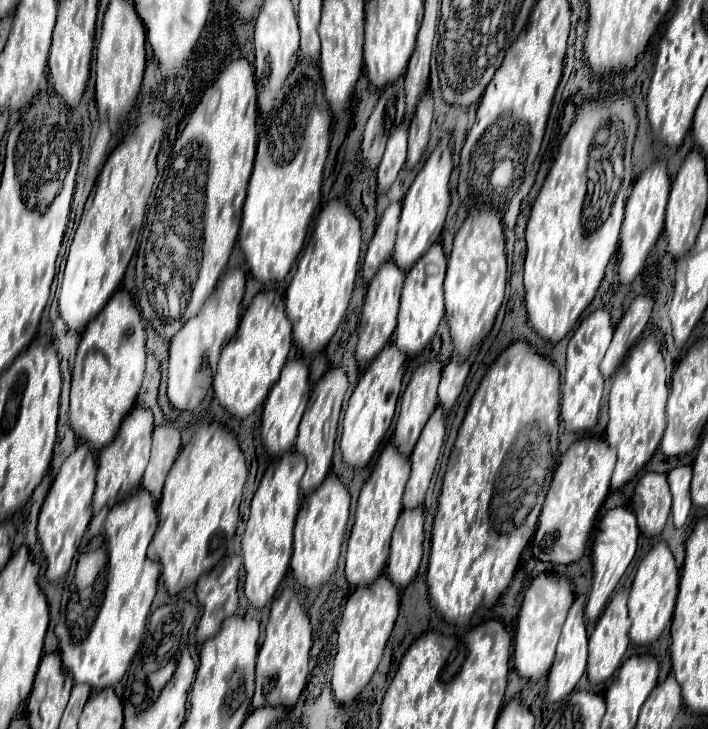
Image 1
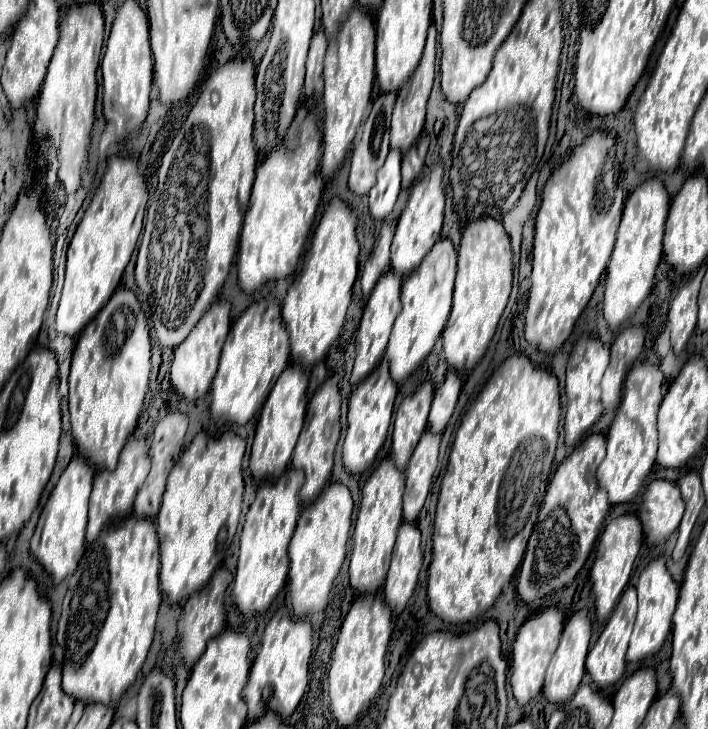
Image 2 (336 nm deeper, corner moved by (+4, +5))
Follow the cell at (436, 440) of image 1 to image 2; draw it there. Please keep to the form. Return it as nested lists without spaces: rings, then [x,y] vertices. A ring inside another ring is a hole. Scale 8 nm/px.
[[[425,430],[409,460],[409,466],[405,470],[407,486],[403,494],[403,520],[407,522],[415,522],[431,490],[433,474],[437,468],[439,442],[441,442],[441,436],[433,434],[431,430]]]

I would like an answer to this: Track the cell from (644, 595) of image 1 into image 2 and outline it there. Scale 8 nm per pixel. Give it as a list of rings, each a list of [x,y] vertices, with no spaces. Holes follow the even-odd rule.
[[[659,556],[655,560],[651,560],[645,566],[645,570],[641,572],[639,582],[637,582],[639,610],[637,610],[629,650],[627,650],[627,660],[629,662],[637,662],[637,660],[643,660],[647,656],[653,656],[663,646],[667,634],[671,632],[671,618],[673,618],[673,612],[675,612],[675,606],[677,606],[677,592],[679,592],[679,586],[673,582],[671,574],[667,572],[665,558]]]

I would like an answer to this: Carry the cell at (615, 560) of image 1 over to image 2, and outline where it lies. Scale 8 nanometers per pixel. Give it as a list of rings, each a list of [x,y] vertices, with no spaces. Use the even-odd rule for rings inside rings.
[[[633,514],[617,516],[615,520],[611,520],[605,526],[605,530],[599,538],[599,544],[595,550],[595,562],[591,568],[591,584],[593,584],[593,594],[595,594],[595,614],[597,614],[599,622],[605,622],[609,618],[619,596],[623,594],[623,590],[629,582],[629,576],[631,576],[633,562],[635,562],[637,552],[641,548],[641,540],[643,540],[641,522]]]

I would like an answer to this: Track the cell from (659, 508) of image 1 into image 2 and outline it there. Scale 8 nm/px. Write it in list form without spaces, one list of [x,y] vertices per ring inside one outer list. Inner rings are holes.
[[[667,480],[649,482],[643,504],[639,508],[639,520],[643,522],[643,532],[649,544],[665,542],[679,526],[685,504],[681,500],[679,488]]]

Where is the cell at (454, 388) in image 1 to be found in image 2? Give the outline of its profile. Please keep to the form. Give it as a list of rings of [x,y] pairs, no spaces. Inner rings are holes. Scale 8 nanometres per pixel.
[[[449,370],[445,382],[435,390],[433,404],[429,412],[429,430],[443,432],[461,392],[461,376],[455,370]]]

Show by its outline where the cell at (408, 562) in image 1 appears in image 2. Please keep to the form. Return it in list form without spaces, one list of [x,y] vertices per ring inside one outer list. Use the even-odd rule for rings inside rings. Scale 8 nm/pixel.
[[[403,522],[397,532],[397,542],[393,548],[391,566],[385,580],[385,602],[395,614],[401,614],[407,600],[413,596],[417,586],[417,576],[423,562],[421,552],[421,532],[415,524]]]

